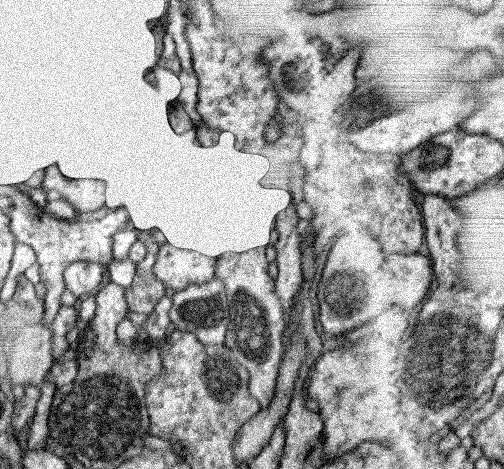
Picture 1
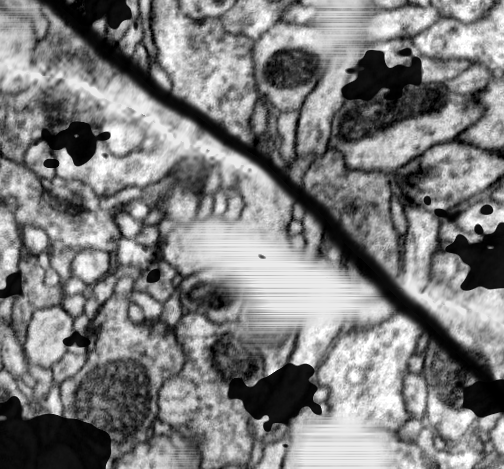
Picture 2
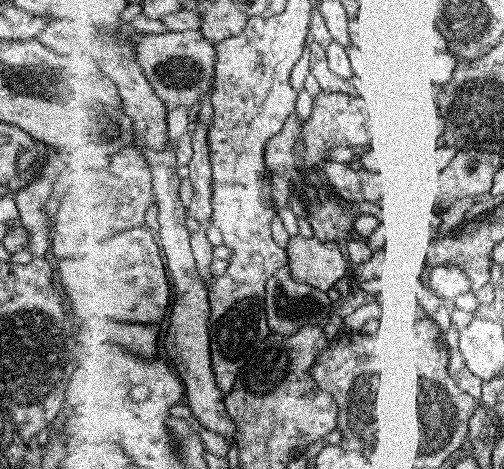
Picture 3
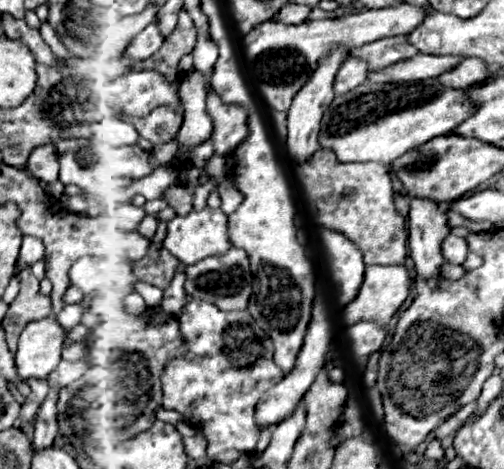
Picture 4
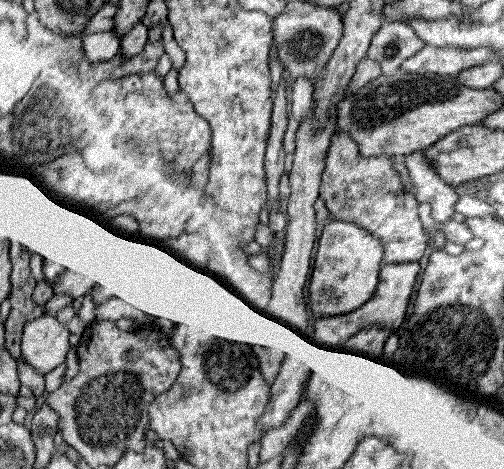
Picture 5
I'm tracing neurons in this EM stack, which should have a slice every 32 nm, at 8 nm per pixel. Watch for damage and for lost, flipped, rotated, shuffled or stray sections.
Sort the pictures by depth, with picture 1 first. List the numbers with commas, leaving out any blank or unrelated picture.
1, 4, 2, 3, 5

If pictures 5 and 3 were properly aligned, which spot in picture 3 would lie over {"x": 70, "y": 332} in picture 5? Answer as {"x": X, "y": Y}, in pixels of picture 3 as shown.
{"x": 456, "y": 333}

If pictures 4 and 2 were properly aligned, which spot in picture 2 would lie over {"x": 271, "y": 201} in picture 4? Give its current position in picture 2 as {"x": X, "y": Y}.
{"x": 270, "y": 208}

